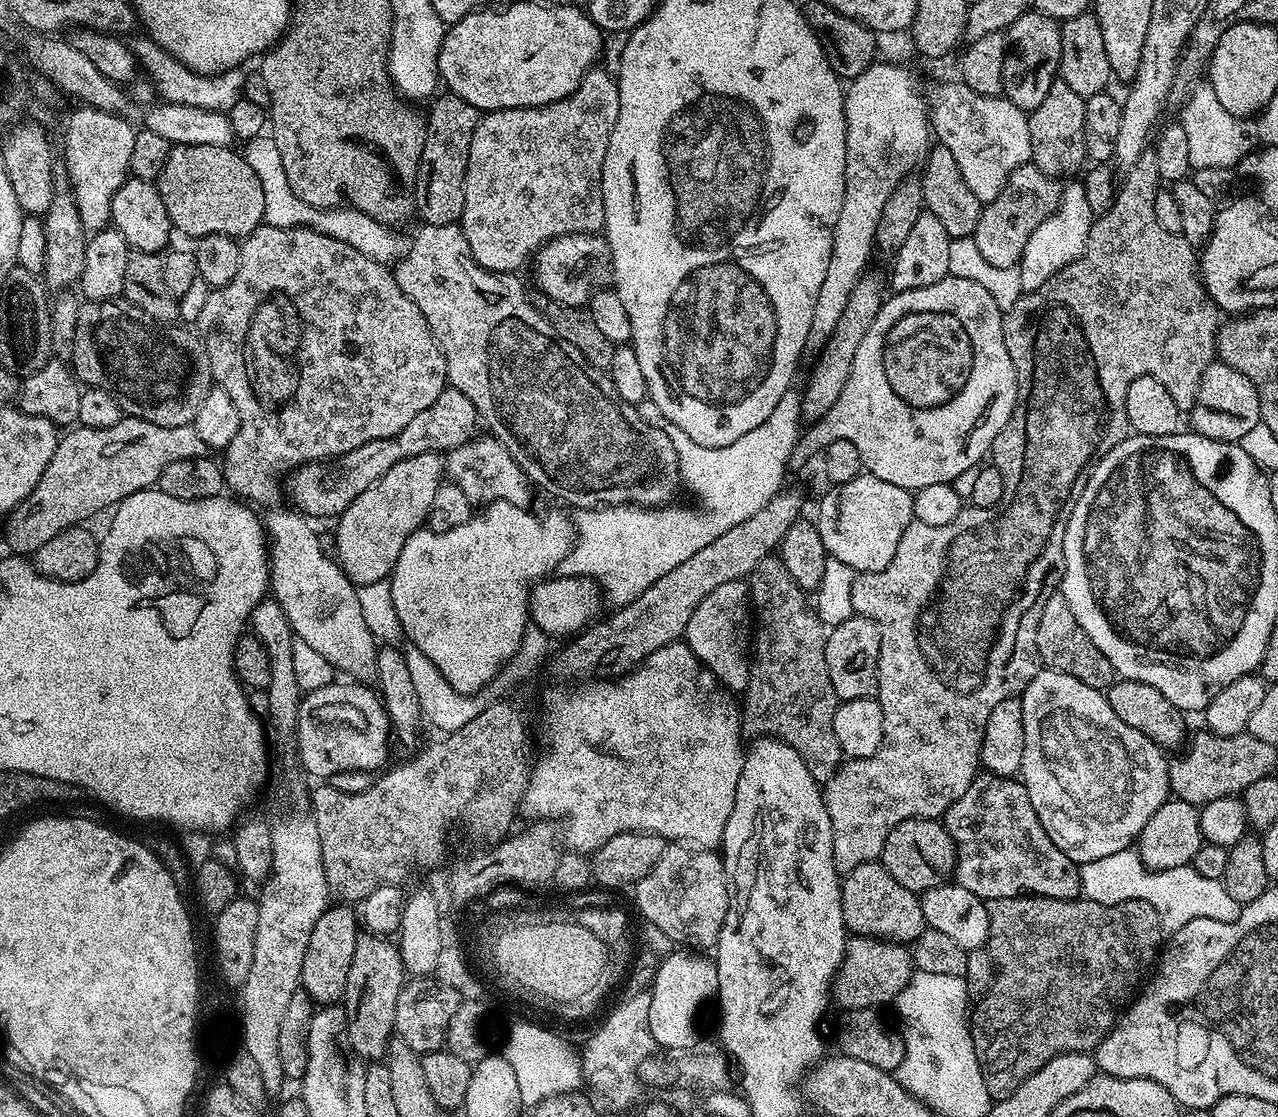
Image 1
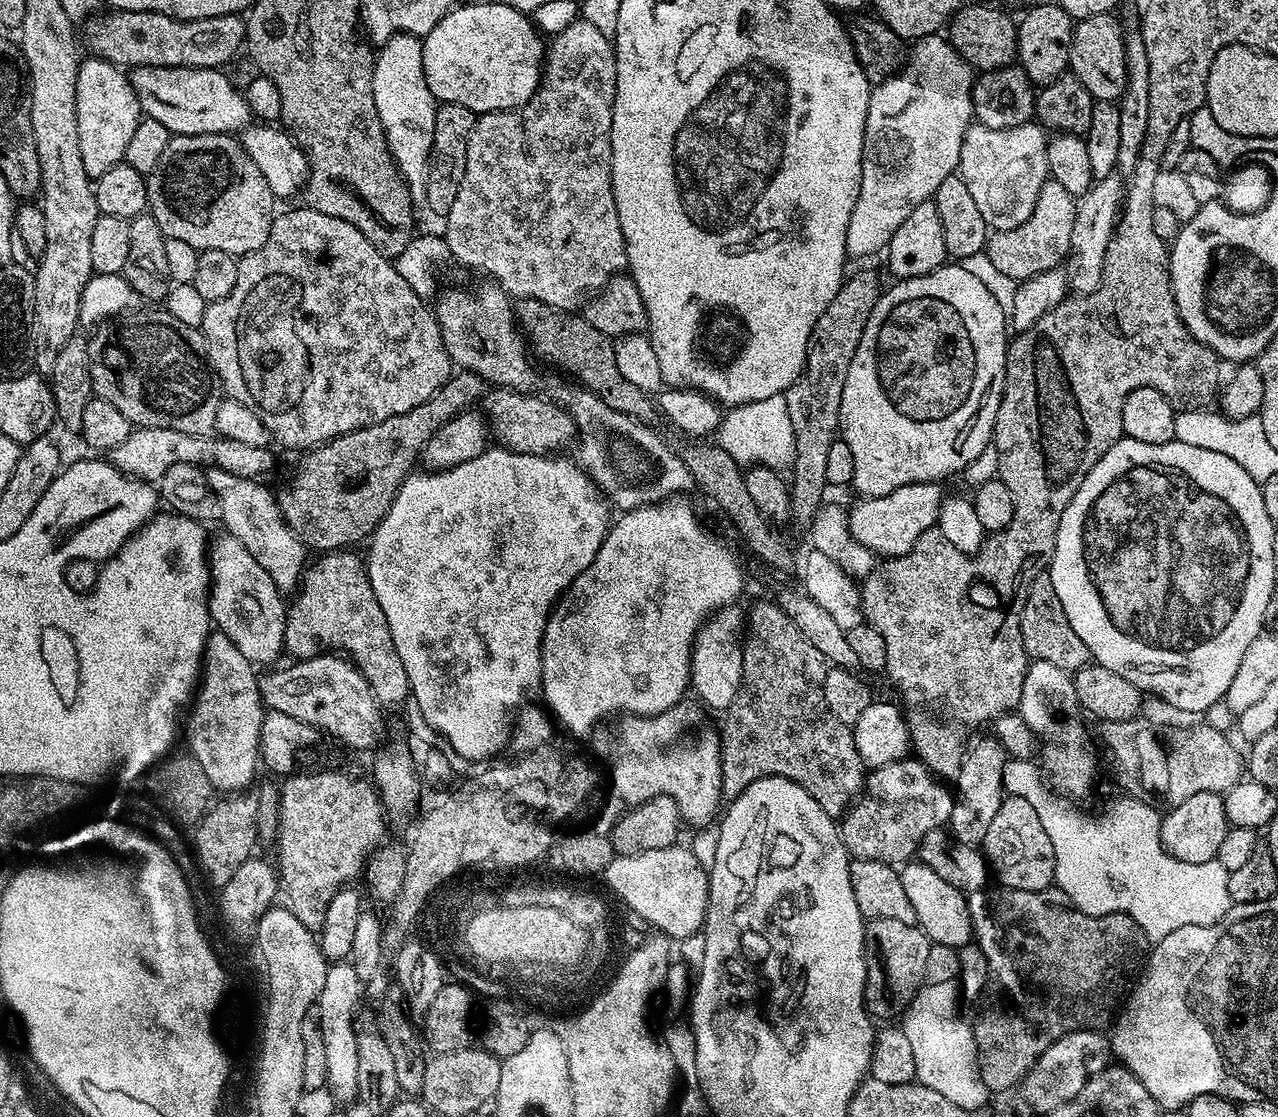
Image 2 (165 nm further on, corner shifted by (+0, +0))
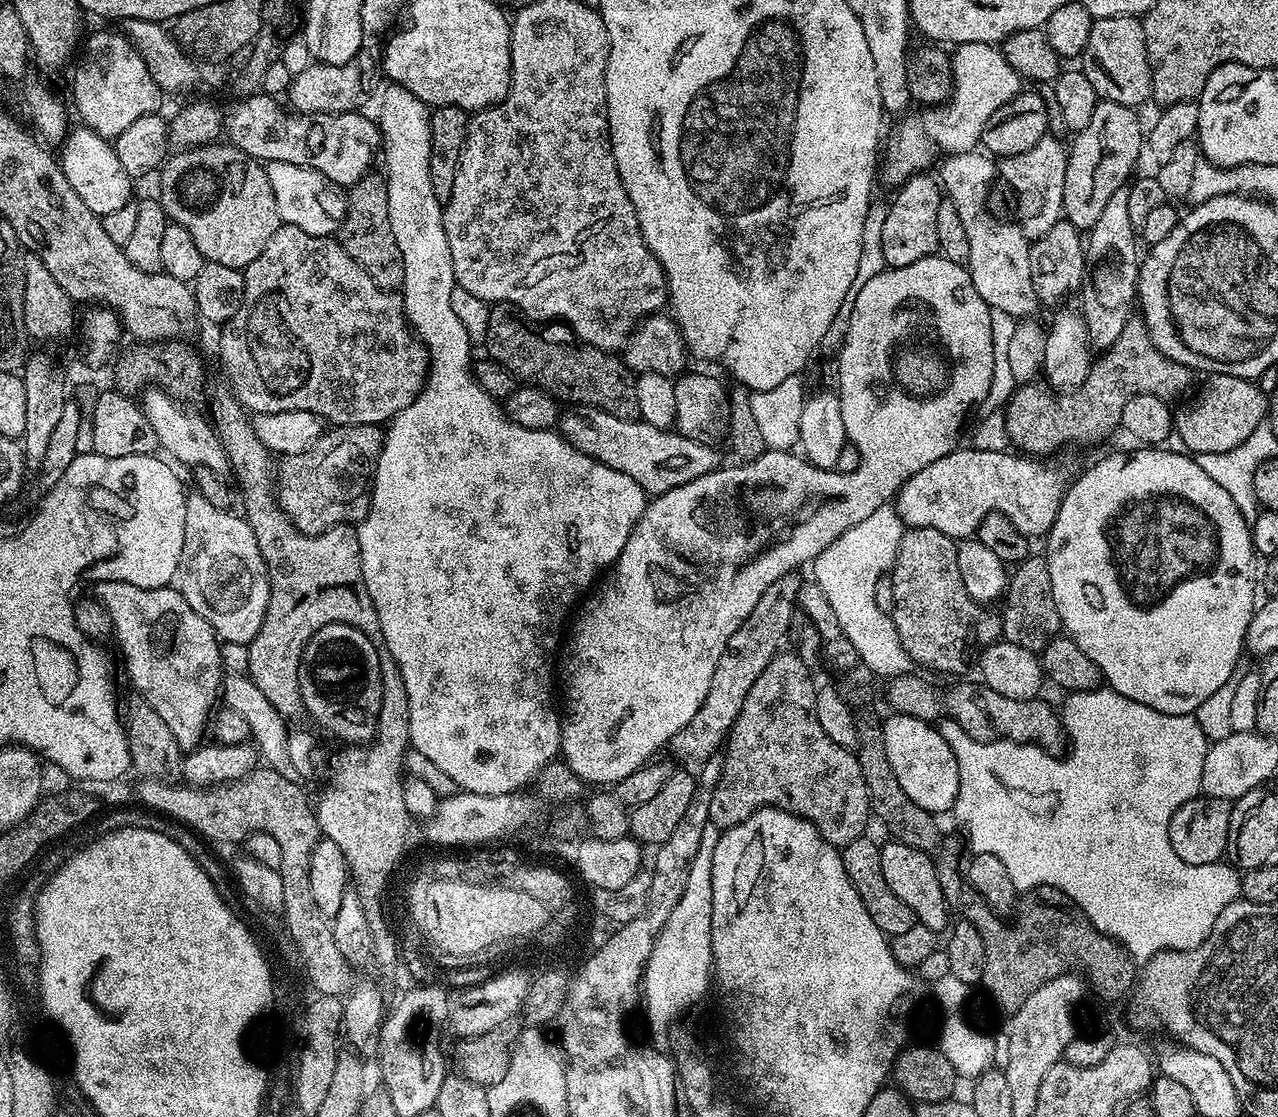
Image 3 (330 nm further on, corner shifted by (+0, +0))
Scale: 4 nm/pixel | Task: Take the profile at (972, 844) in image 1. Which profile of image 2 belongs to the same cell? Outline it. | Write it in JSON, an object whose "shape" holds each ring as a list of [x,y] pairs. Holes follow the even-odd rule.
{"shape":[[[1005,795],[1004,801],[998,806],[998,814],[994,814],[990,828],[986,830],[982,851],[997,885],[1031,892],[1046,892],[1053,887],[1056,878],[1056,851],[1050,842],[1050,834],[1046,834],[1046,826],[1042,826],[1042,818],[1038,818],[1038,810],[1034,810],[1026,798]]]}

